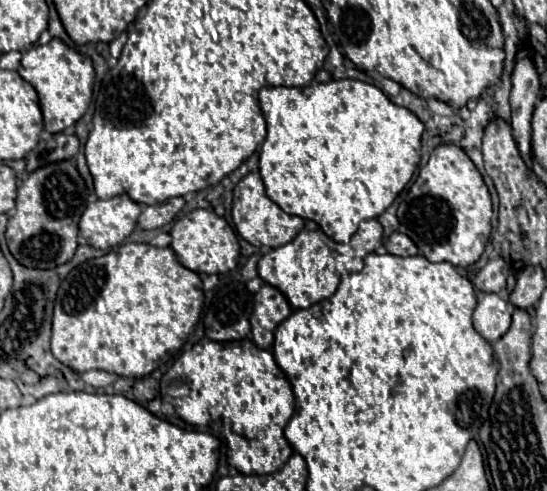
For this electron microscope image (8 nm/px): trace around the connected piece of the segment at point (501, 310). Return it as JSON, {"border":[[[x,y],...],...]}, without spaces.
{"border":[[[486,294],[474,310],[474,328],[488,340],[496,342],[510,328],[512,310],[500,294]]]}

